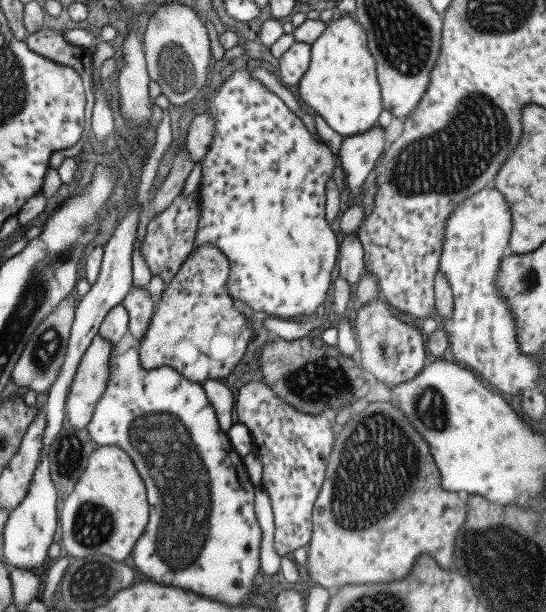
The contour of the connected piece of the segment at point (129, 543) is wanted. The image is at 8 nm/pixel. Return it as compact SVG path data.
M118 446L97 447L87 461L81 479L77 481L73 493L68 495L58 511L61 527L61 546L65 547L68 557L77 559L89 555L107 555L111 559L123 561L132 553L135 541L141 537L149 517L149 503L145 497L145 485L131 463L131 457Z

